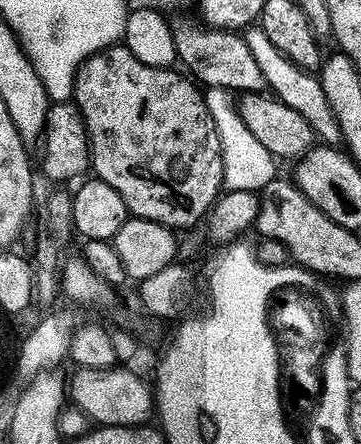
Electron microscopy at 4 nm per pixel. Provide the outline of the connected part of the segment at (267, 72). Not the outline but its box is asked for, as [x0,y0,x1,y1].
[244,28,342,147]

